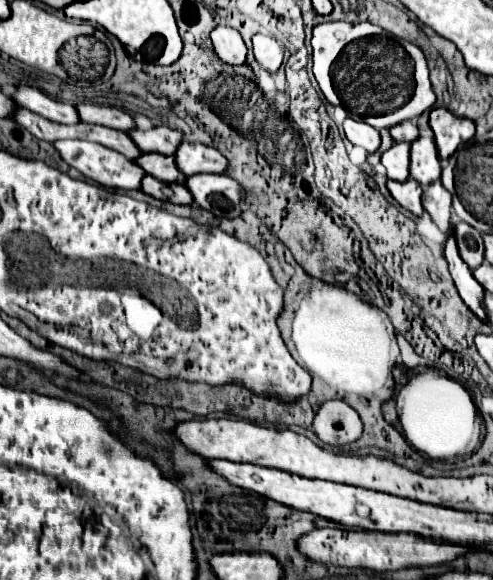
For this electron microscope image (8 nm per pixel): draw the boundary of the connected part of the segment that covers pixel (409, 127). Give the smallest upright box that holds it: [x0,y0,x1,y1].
[390,120,418,142]

